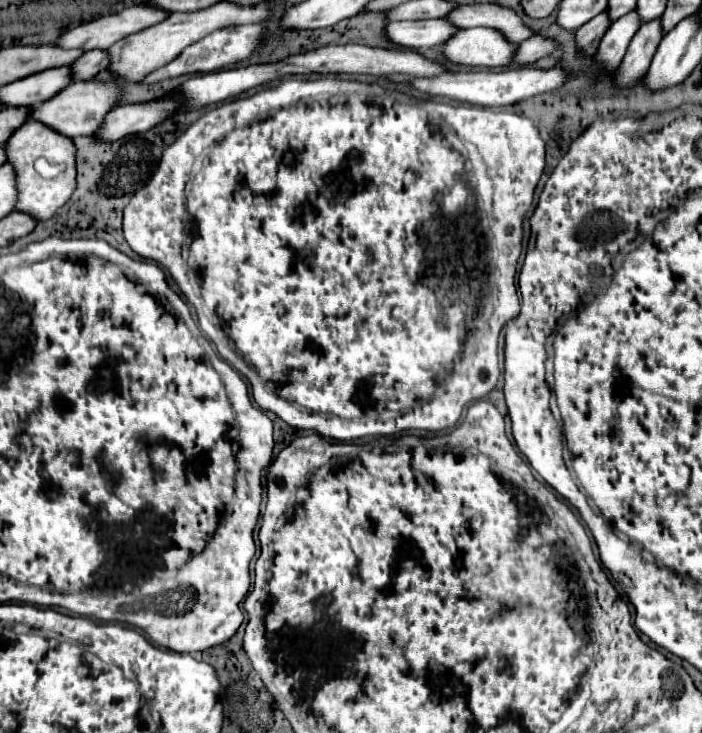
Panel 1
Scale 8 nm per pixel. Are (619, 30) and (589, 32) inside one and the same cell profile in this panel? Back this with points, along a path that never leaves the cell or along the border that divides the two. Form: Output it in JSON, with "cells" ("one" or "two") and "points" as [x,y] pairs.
{"cells":"two","points":[[595,55],[602,37],[610,28],[611,22]]}

